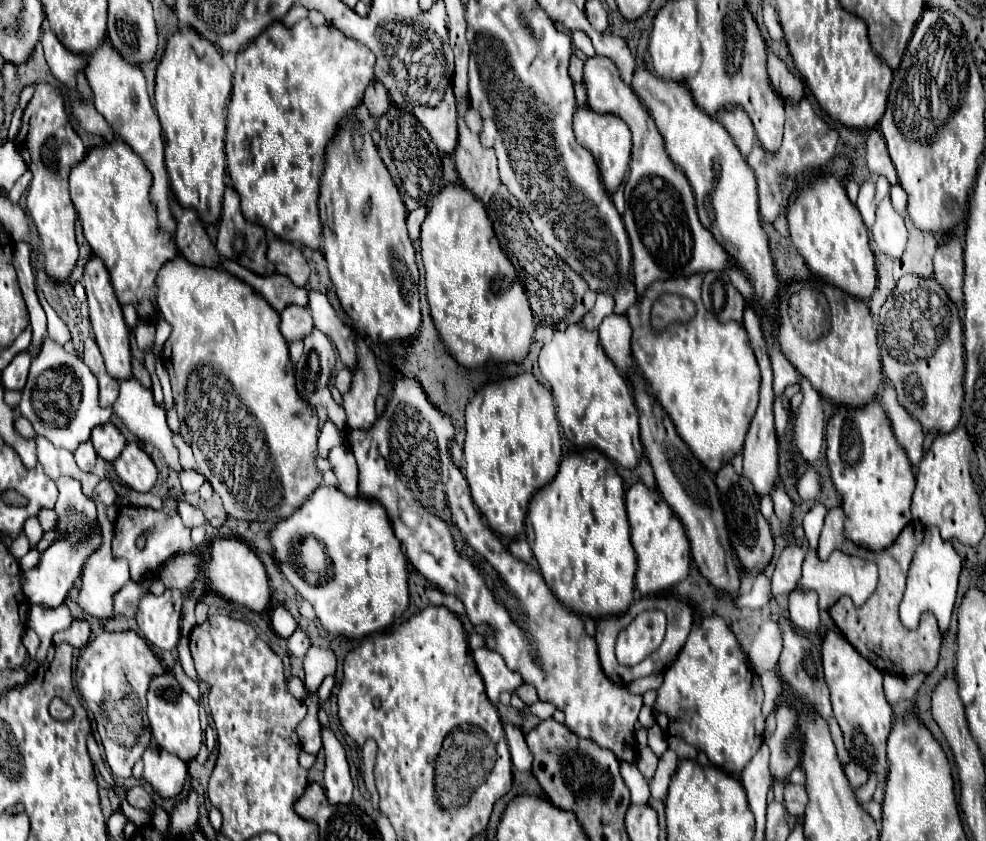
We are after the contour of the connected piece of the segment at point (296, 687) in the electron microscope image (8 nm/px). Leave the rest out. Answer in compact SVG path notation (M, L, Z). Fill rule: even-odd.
M288 678L288 688L290 688L290 692L298 698L298 700L306 700L306 696L308 696L308 692L306 692L306 686L304 686L304 682L300 678Z

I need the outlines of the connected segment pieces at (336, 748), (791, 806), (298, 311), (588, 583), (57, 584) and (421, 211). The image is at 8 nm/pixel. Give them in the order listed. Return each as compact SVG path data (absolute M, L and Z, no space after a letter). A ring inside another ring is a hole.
M322 726L322 740L324 740L324 752L326 752L324 788L326 788L328 802L346 804L346 800L352 800L354 782L350 776L350 766L348 766L344 746L326 726Z
M788 782L786 790L784 790L784 804L786 804L788 814L792 814L792 816L804 816L804 808L808 804L808 796L806 796L804 786Z
M288 306L280 312L280 330L286 336L286 342L304 342L308 330L314 328L314 318L308 306Z
M598 450L574 452L562 458L560 468L552 484L546 484L532 496L528 508L530 528L528 544L538 562L540 574L544 576L552 594L568 610L590 616L618 616L626 612L632 602L635 587L636 554L628 536L628 516L624 512L624 484L616 472L616 464Z
M64 484L60 486L60 496L56 502L56 540L42 552L38 566L24 572L22 590L30 602L42 606L60 606L64 604L68 592L82 580L82 568L92 552L96 552L102 544L102 534L98 526L98 512L94 502L82 492L82 484ZM80 548L80 550L76 550Z
M420 206L408 214L408 232L410 232L412 240L416 240L420 236L420 226L422 226L424 218L426 218L426 206Z

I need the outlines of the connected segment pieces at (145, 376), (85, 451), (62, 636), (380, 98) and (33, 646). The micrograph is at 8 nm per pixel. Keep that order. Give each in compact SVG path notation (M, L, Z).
M132 360L132 376L134 376L134 378L136 378L144 388L150 388L150 386L152 386L148 370L146 370L146 368L144 368L144 364L142 364L142 362L138 362L138 360Z
M84 442L76 448L74 452L74 458L76 458L76 464L80 466L80 470L84 472L92 472L94 468L94 462L96 462L96 452L94 452L94 446L92 442Z
M76 620L68 630L62 630L58 634L54 634L54 644L62 644L68 642L74 648L82 648L90 638L90 626L84 620Z
M372 82L368 88L366 88L366 94L364 94L364 102L372 114L374 120L378 120L380 116L388 114L390 110L390 98L388 98L388 92L386 88L380 84L380 82Z
M28 628L26 634L24 634L24 644L26 644L26 648L28 648L28 654L34 656L36 650L38 650L38 646L40 646L40 638L38 638L38 634L32 632L32 630Z

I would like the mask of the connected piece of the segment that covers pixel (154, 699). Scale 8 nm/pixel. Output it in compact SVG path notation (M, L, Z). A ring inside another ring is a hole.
M172 672L152 676L148 686L148 720L152 726L152 736L158 746L168 750L170 754L182 758L184 762L192 762L202 744L202 728L198 718L198 704L190 694L182 690L176 676Z

